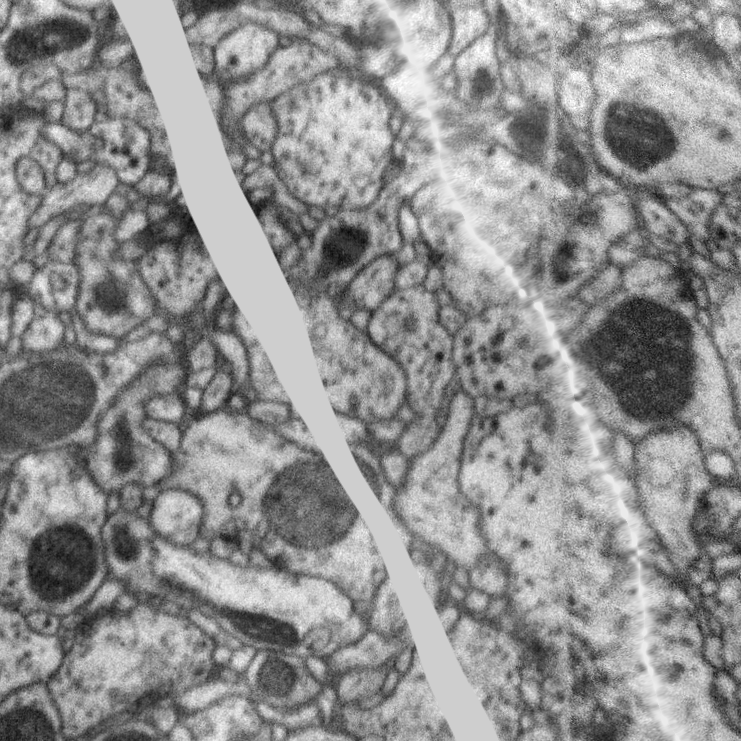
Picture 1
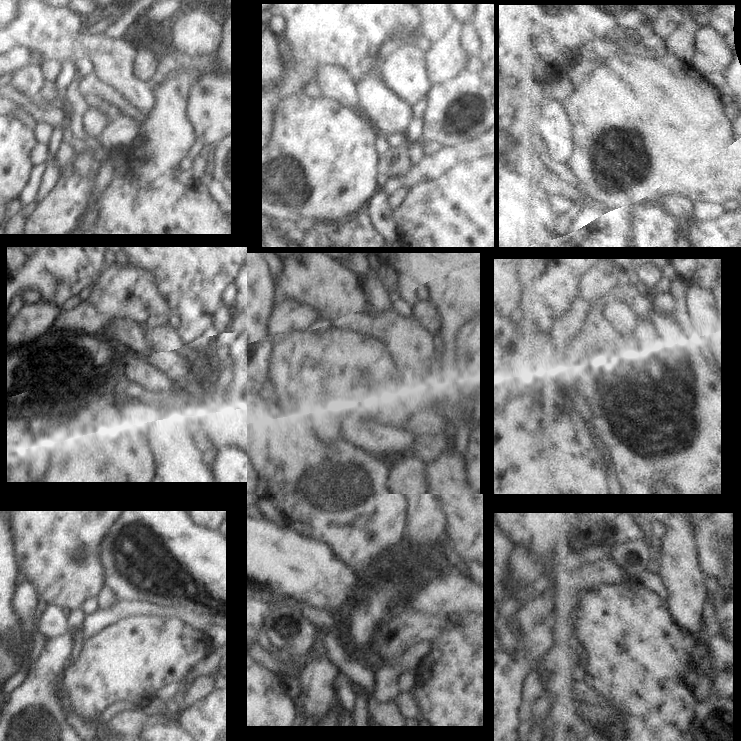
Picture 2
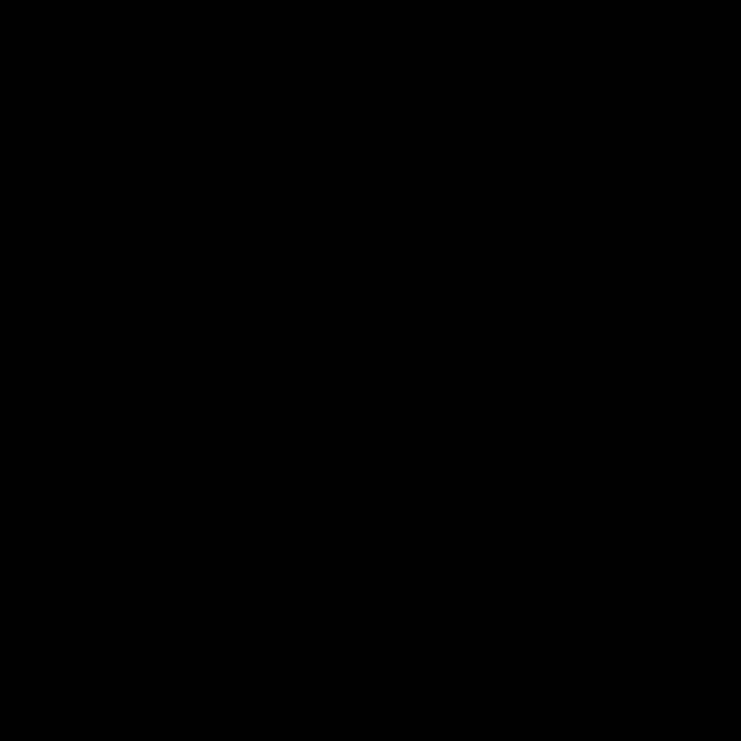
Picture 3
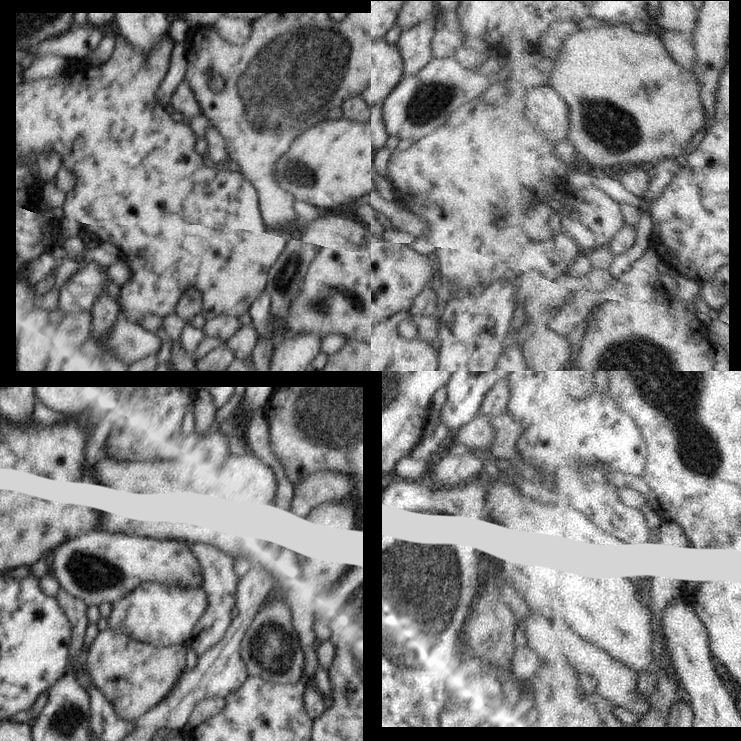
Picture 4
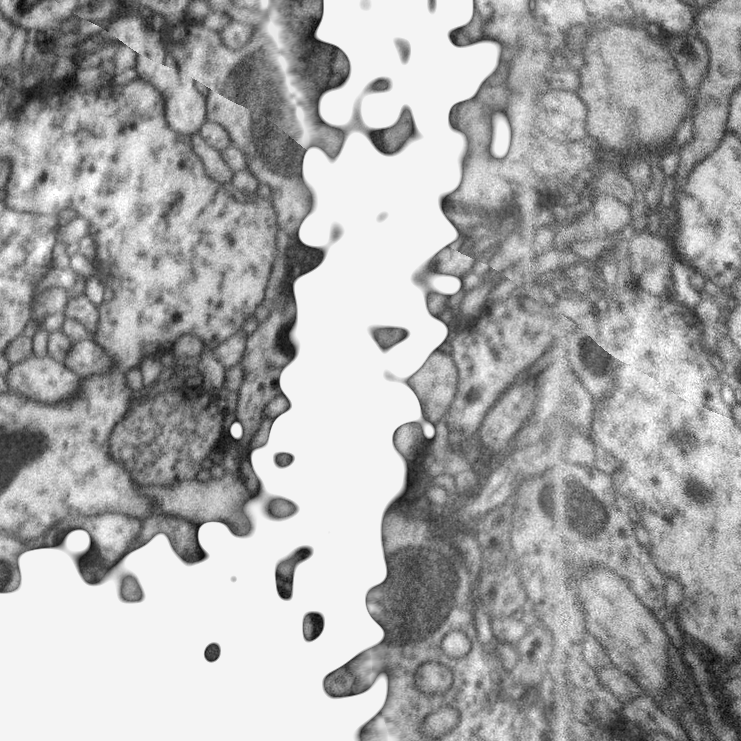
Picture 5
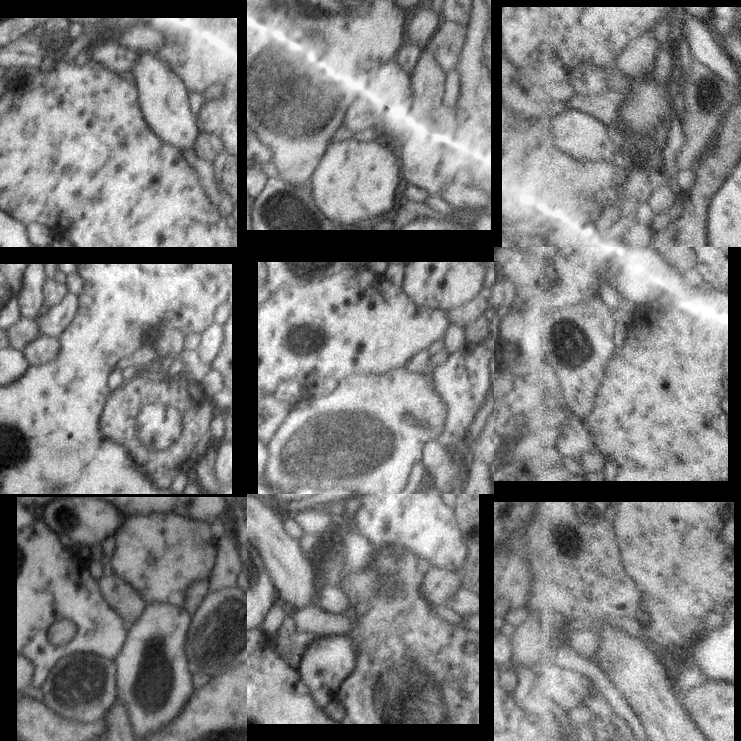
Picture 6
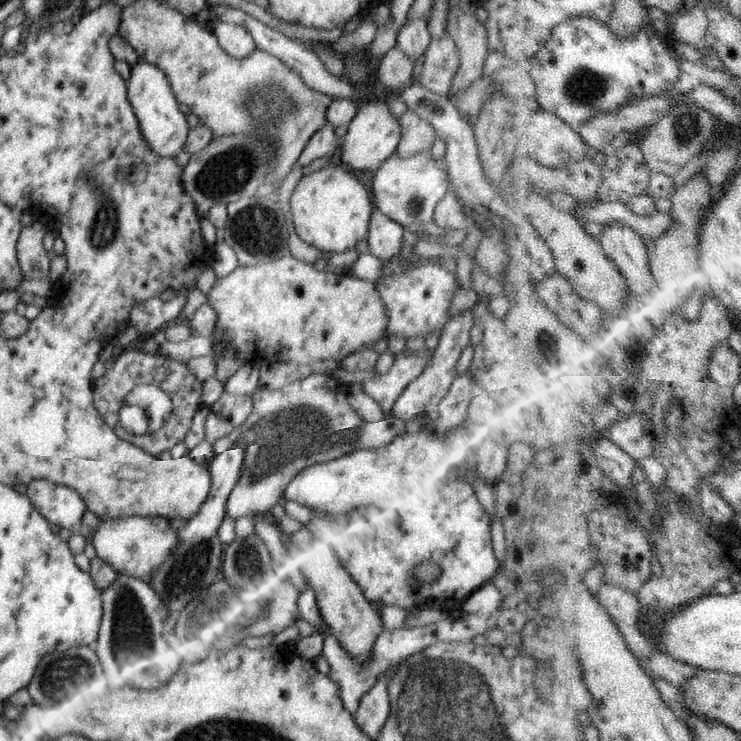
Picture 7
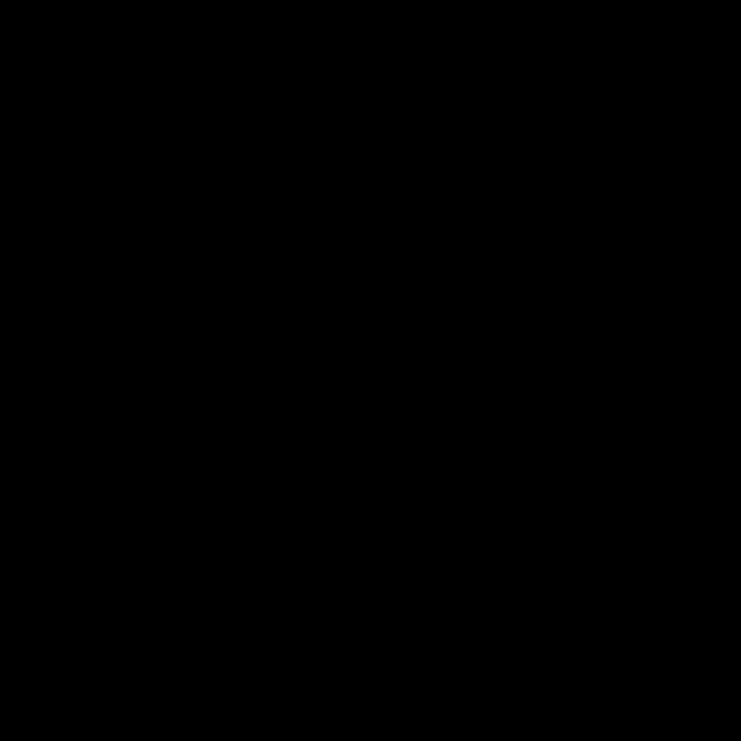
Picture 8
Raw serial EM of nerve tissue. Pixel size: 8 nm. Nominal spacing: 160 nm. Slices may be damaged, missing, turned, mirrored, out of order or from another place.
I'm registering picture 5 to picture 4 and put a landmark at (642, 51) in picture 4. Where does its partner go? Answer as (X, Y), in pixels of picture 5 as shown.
(656, 45)

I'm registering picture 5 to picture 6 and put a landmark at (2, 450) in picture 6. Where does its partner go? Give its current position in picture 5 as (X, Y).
(28, 449)

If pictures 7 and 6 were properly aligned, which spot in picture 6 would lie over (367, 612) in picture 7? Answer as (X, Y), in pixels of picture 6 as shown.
(333, 606)

